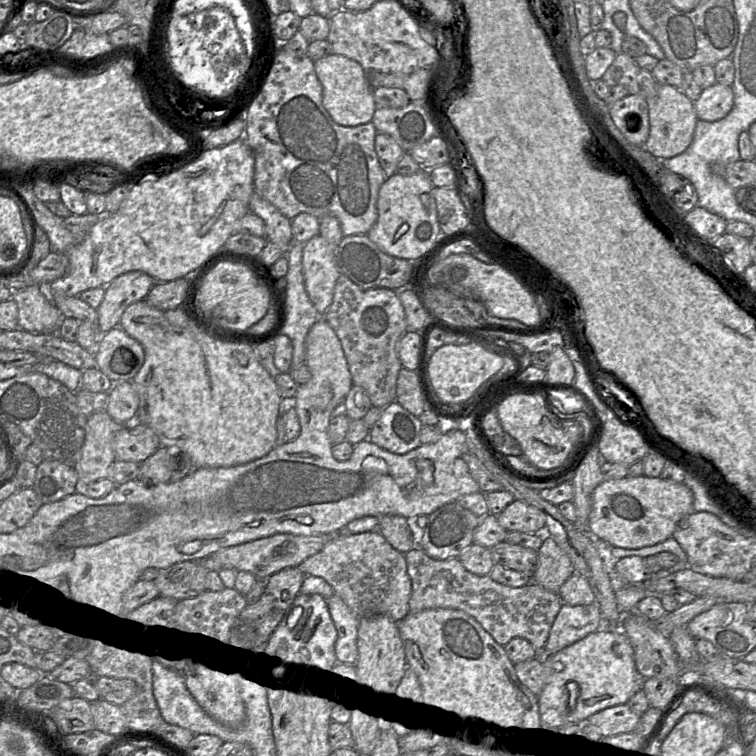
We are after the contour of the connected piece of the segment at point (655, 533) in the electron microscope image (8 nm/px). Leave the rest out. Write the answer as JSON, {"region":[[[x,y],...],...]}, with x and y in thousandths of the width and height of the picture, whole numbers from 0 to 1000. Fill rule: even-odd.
{"region":[[[853,628],[800,634],[784,651],[778,701],[808,722],[862,722],[889,710],[898,689],[918,677],[917,665],[917,651],[905,639]]]}

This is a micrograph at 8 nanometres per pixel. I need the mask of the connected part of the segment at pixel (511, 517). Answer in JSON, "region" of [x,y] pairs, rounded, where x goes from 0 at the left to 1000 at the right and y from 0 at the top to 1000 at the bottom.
{"region":[[[681,660],[656,683],[660,693],[671,702],[722,708],[720,680],[712,672],[687,660]]]}

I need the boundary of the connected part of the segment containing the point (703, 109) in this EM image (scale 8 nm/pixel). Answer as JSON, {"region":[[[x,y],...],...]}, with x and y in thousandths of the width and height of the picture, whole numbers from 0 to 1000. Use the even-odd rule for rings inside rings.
{"region":[[[947,108],[930,118],[925,130],[918,135],[923,157],[948,160],[958,156],[971,140],[968,114]]]}

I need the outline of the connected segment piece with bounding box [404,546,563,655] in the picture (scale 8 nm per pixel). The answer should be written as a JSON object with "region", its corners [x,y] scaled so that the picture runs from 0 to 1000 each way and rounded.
{"region":[[[554,722],[537,730],[534,735],[544,766],[541,811],[582,804],[611,807],[627,816],[663,854],[681,843],[689,843],[697,845],[717,866],[729,829],[745,800],[738,784],[704,769],[690,776],[665,774],[647,761],[623,758],[606,738],[575,741]]]}

